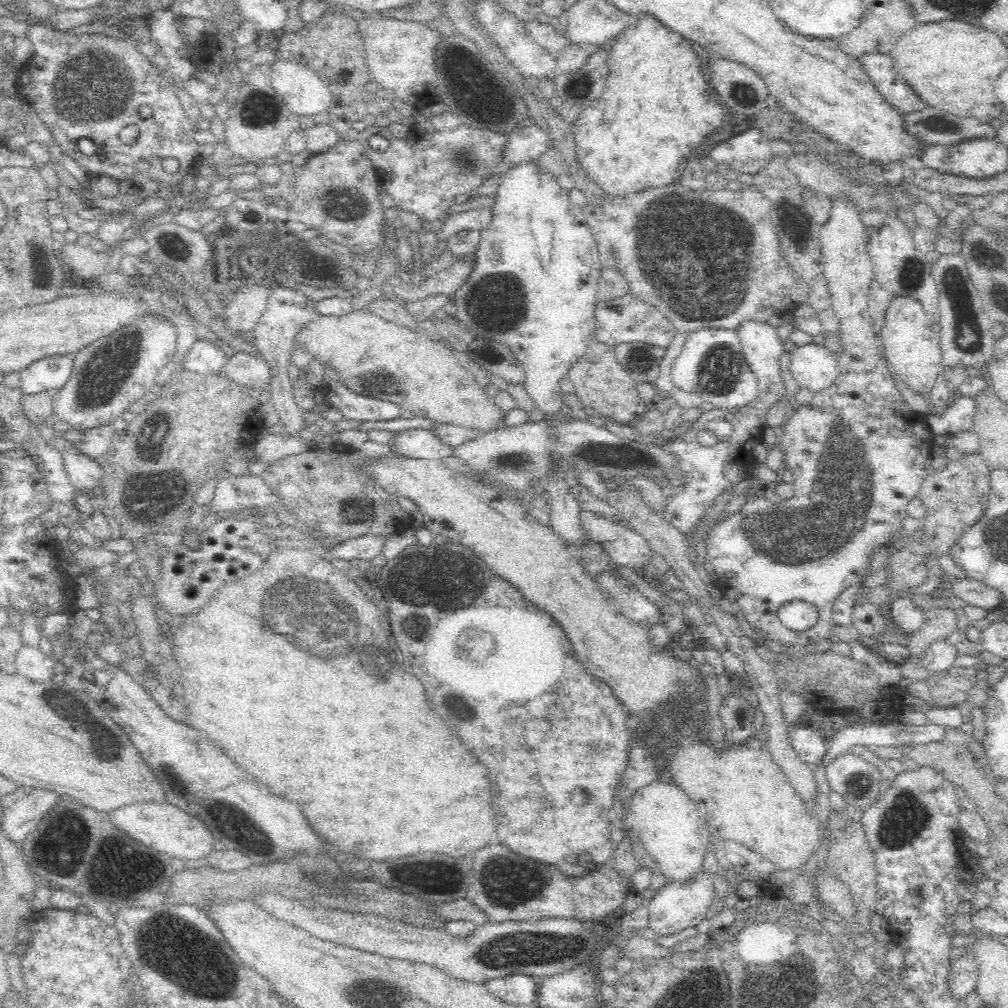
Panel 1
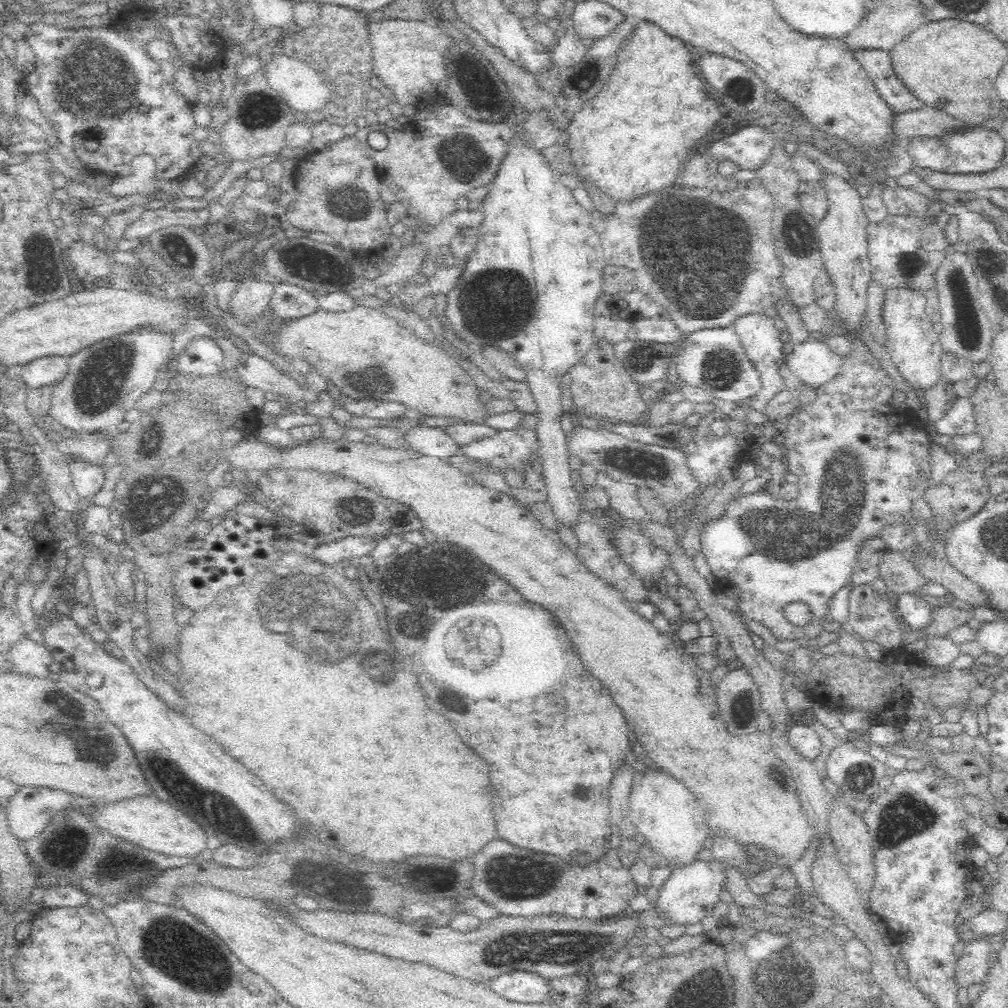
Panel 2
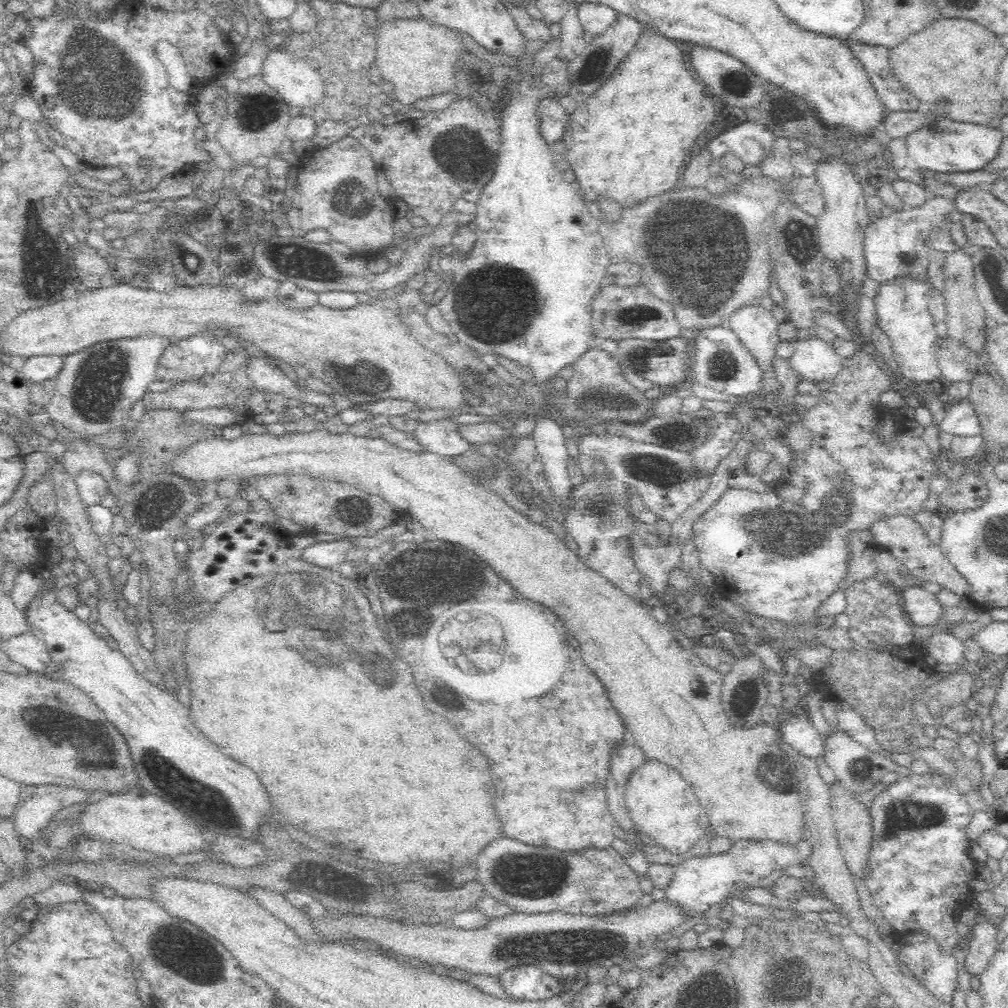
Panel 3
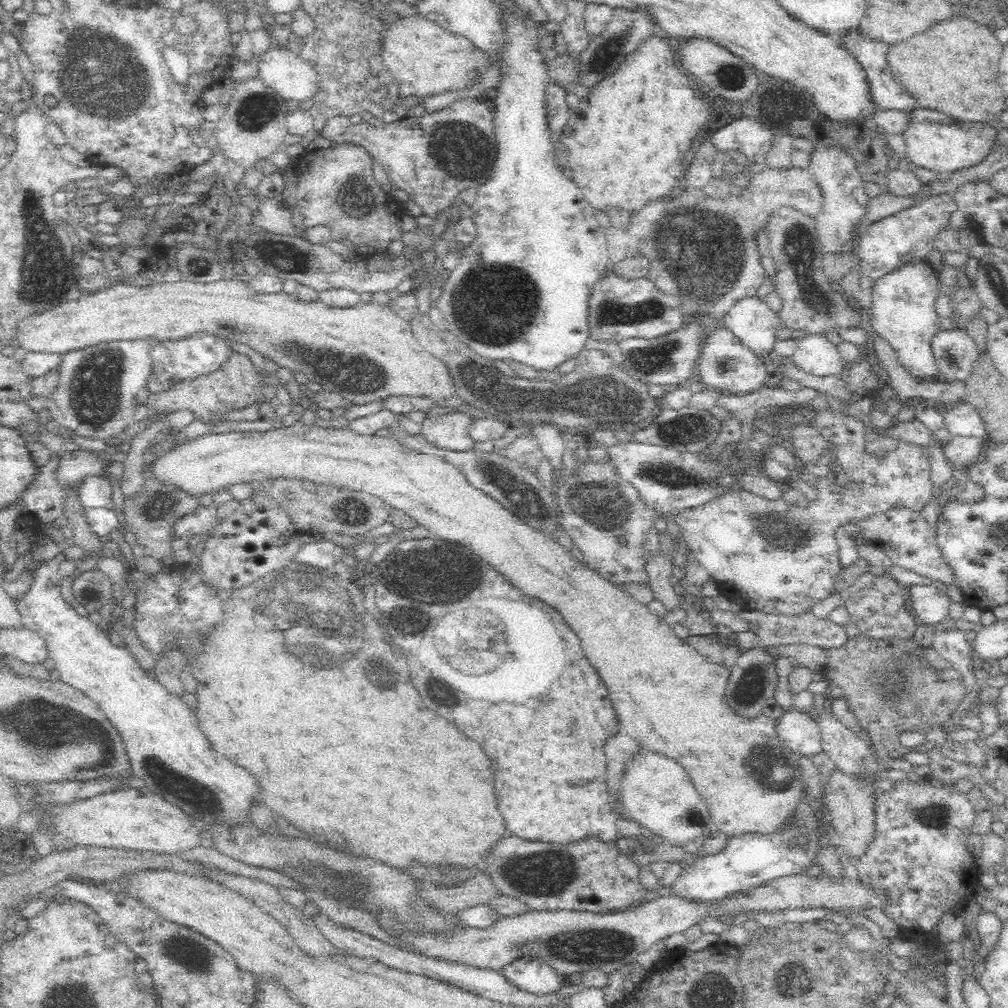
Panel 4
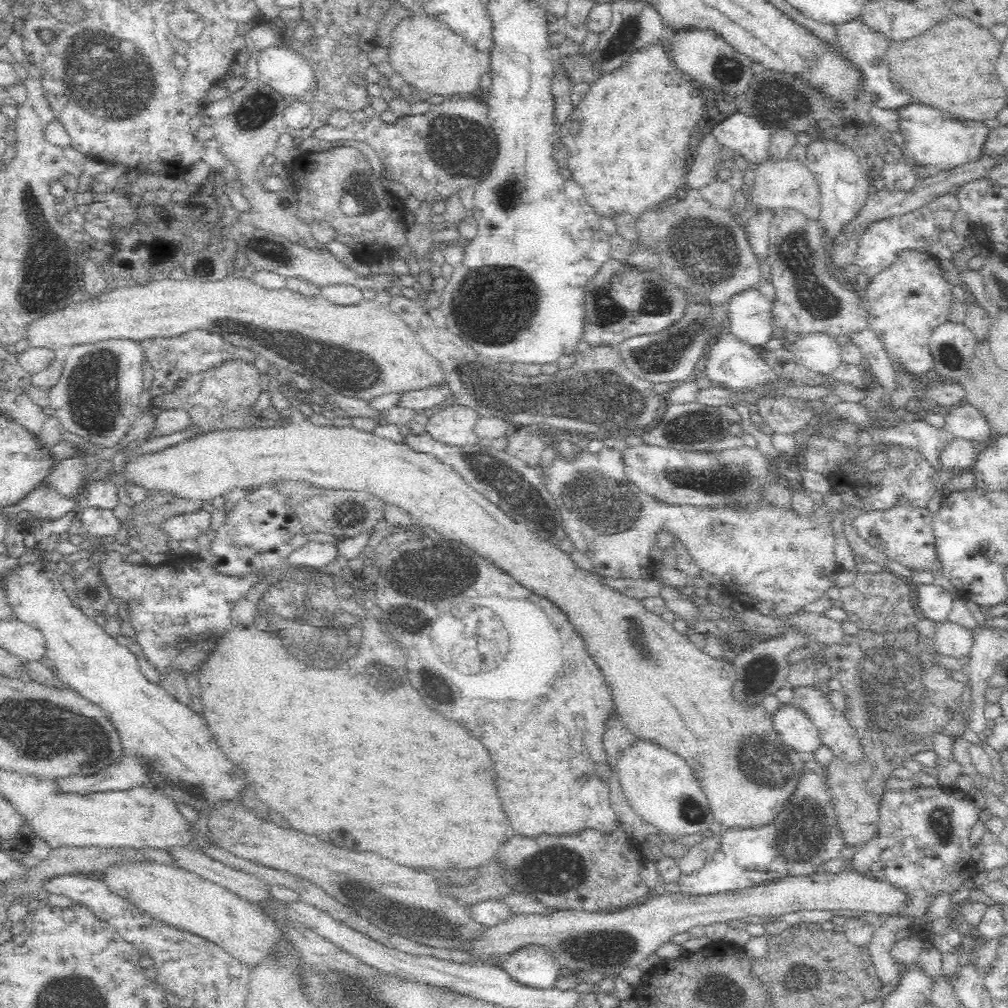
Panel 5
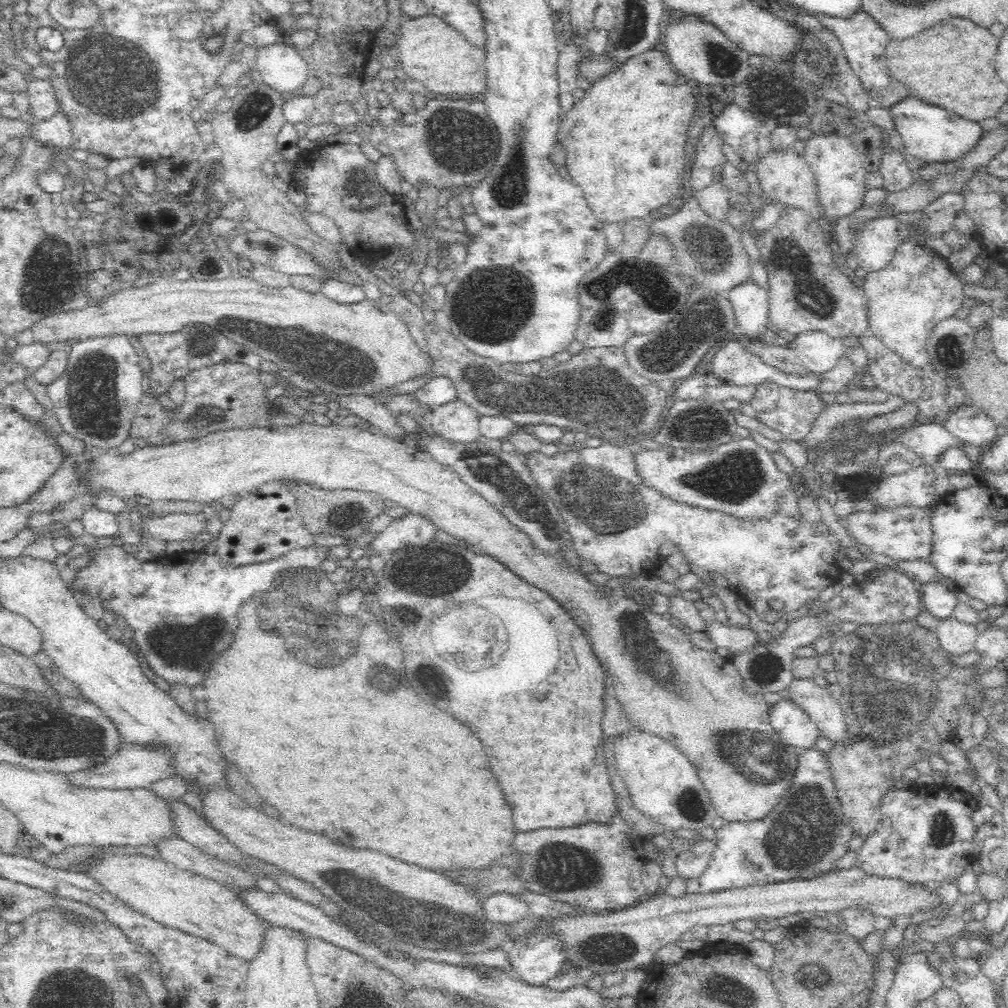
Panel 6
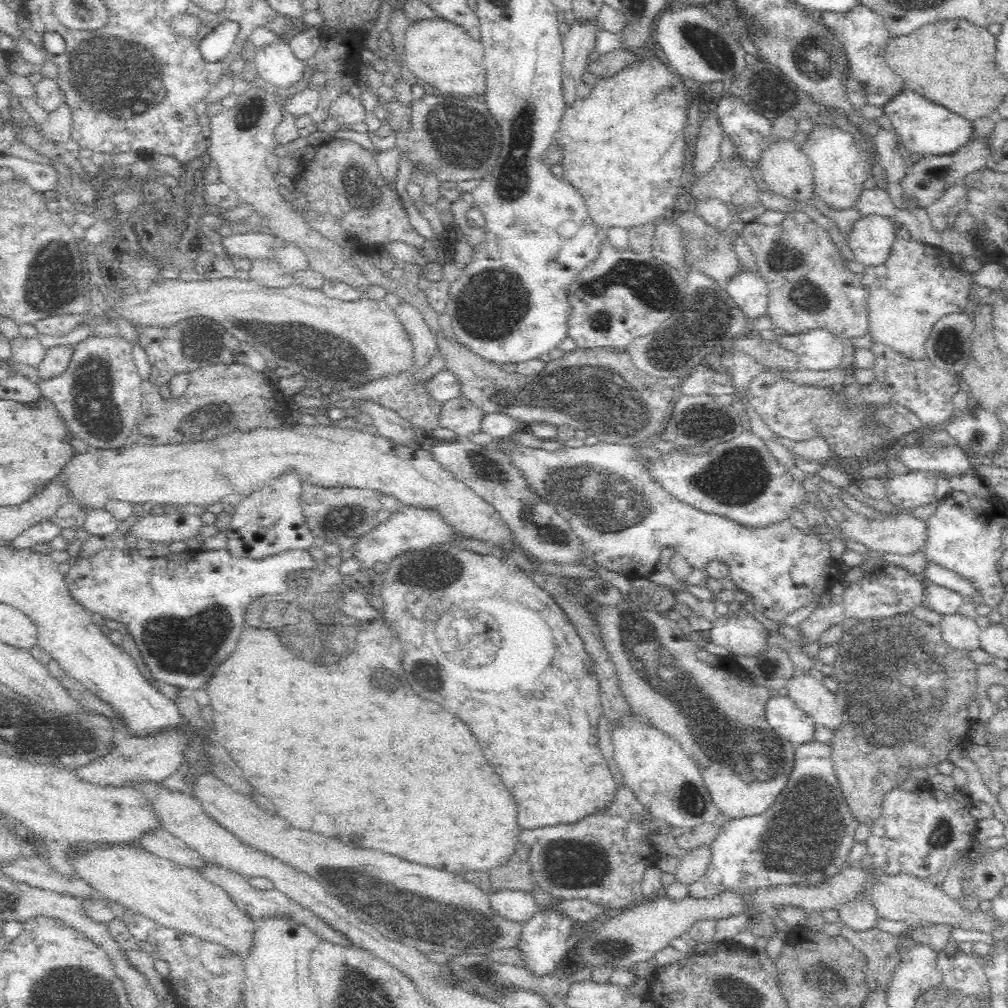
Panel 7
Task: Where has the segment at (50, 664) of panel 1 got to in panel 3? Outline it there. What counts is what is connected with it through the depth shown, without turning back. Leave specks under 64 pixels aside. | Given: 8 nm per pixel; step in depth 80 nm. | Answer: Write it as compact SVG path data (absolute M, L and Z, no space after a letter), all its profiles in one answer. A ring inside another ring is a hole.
M30 631L16 638L4 641L2 650L16 662L16 666L24 666L30 672L44 674L48 668L51 656L48 655L46 646Z

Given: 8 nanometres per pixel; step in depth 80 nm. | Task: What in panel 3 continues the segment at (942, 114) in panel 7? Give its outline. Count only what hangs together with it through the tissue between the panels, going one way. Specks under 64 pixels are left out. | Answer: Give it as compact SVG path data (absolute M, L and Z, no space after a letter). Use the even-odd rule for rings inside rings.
M948 122L946 130L922 129L905 138L905 145L913 166L932 173L978 172L988 169L999 155L1004 135L987 125Z

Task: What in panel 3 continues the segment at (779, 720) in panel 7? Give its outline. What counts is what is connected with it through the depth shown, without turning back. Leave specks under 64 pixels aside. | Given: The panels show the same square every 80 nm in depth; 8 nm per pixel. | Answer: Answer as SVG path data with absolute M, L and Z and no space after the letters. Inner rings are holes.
M806 715L794 716L778 730L784 733L784 741L806 758L816 759L823 754L823 741Z

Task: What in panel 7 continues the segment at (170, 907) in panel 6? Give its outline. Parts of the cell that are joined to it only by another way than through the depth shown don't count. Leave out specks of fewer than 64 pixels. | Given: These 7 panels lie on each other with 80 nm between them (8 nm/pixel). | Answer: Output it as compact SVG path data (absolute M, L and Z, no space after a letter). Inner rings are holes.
M119 845L87 849L84 856L74 856L70 863L76 874L79 874L90 886L103 892L104 896L122 903L126 908L166 928L175 928L179 932L202 938L204 941L220 944L236 954L250 954L254 948L254 936L258 934L256 930L259 921L244 912L236 901L232 900L227 889L208 880L202 872L180 866L144 849Z

